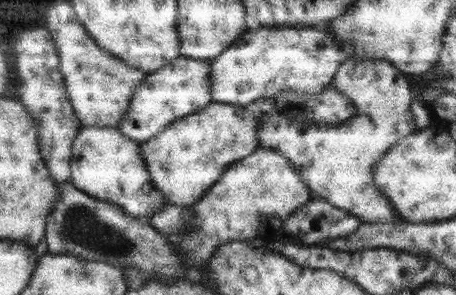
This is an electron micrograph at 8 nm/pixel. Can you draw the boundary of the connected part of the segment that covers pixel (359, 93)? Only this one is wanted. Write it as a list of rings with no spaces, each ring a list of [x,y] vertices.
[[[351,57],[349,59],[344,59],[340,63],[340,68],[335,72],[333,78],[330,80],[330,85],[336,90],[339,91],[342,95],[346,96],[346,99],[351,101],[351,104],[354,106],[354,115],[344,122],[339,122],[337,124],[324,124],[323,126],[318,126],[317,124],[307,123],[305,120],[299,121],[297,119],[290,119],[289,114],[283,115],[278,112],[274,112],[273,110],[267,113],[261,113],[260,115],[260,125],[258,126],[258,137],[259,137],[259,147],[268,148],[272,151],[277,151],[284,159],[287,159],[289,163],[291,163],[292,167],[295,167],[295,170],[299,173],[300,179],[303,179],[304,185],[308,188],[309,192],[311,192],[312,198],[319,198],[325,202],[331,203],[331,206],[335,208],[340,208],[344,210],[349,215],[354,216],[360,223],[367,224],[389,224],[390,222],[403,221],[404,218],[400,218],[396,215],[394,208],[391,206],[391,203],[388,203],[387,198],[385,198],[373,184],[372,181],[372,170],[373,164],[376,163],[376,160],[379,160],[380,156],[383,156],[387,149],[397,142],[400,141],[401,138],[407,136],[411,133],[414,128],[413,115],[410,111],[410,101],[414,98],[414,96],[409,91],[409,84],[403,74],[401,72],[397,72],[395,68],[391,68],[391,64],[387,63],[386,60],[383,59],[364,59],[363,57],[359,57],[356,59],[355,57]]]

